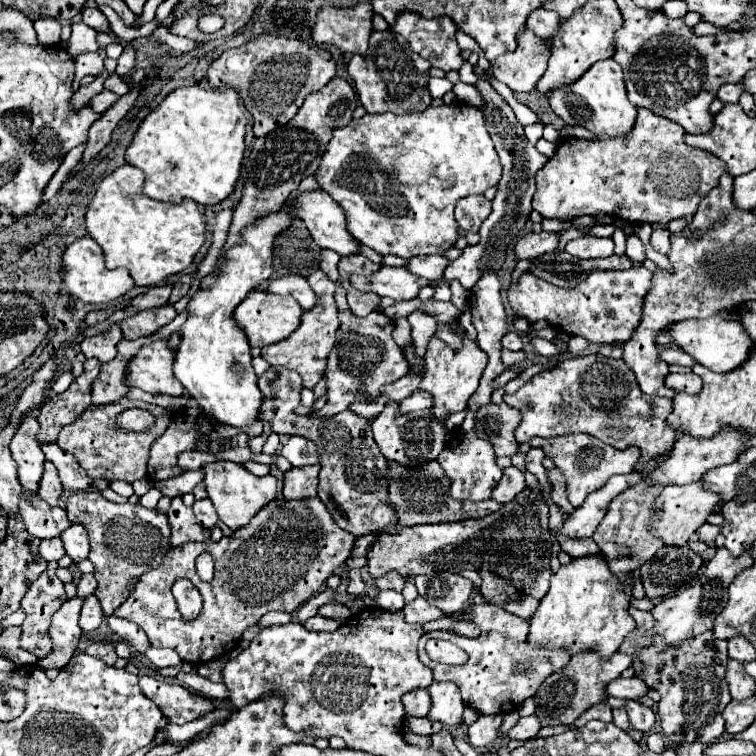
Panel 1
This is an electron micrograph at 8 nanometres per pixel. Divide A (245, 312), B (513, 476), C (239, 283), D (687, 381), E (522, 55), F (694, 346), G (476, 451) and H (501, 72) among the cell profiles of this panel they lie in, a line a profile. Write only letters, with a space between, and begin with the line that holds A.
A
B
C
D
E H
F
G

